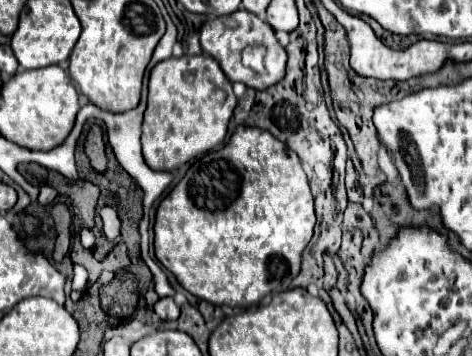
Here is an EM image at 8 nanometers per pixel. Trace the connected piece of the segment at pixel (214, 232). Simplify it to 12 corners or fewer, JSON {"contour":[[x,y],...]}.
{"contour":[[237,126],[155,214],[193,296],[245,308],[315,226],[299,156]]}

